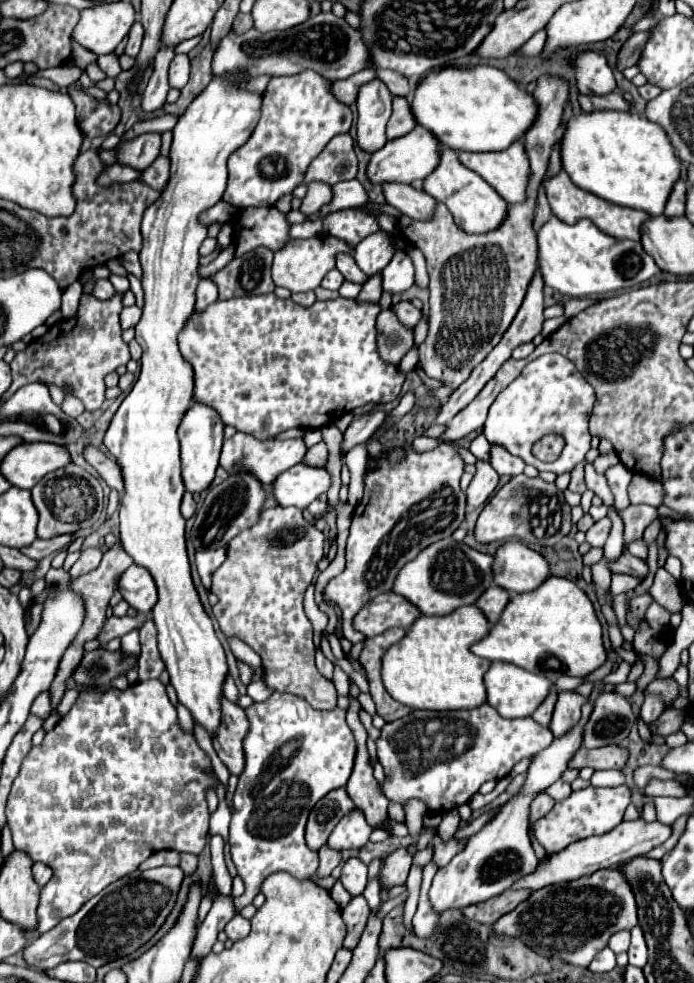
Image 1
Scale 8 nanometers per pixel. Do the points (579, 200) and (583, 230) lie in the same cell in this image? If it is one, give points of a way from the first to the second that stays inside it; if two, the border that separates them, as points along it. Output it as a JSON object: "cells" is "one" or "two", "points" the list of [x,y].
{"cells":"two","points":[[554,215],[559,220],[570,225],[586,218],[591,220],[601,232],[617,238],[617,240],[640,242]]}

